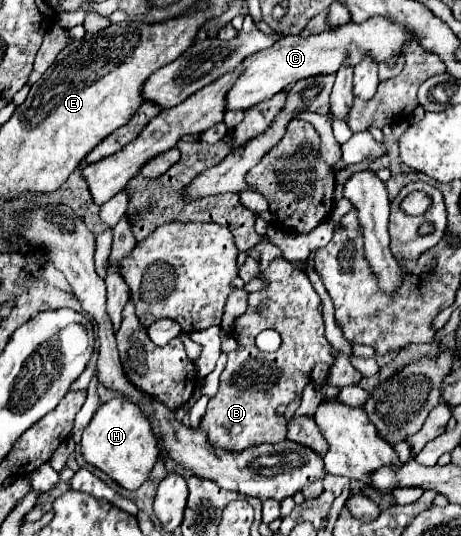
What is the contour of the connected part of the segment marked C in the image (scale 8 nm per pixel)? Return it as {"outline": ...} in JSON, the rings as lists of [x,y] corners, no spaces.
{"outline":[[[372,17],[366,23],[346,23],[336,29],[328,29],[310,37],[282,37],[276,45],[258,51],[244,59],[244,73],[236,79],[234,87],[230,89],[226,97],[228,109],[248,109],[250,105],[258,105],[270,97],[274,97],[278,91],[286,91],[288,85],[316,77],[316,75],[332,75],[342,65],[344,59],[350,67],[356,67],[362,57],[370,57],[374,63],[386,63],[388,67],[394,67],[398,55],[406,47],[406,43],[418,41],[416,35],[410,35],[406,27],[386,19],[386,17]]]}

